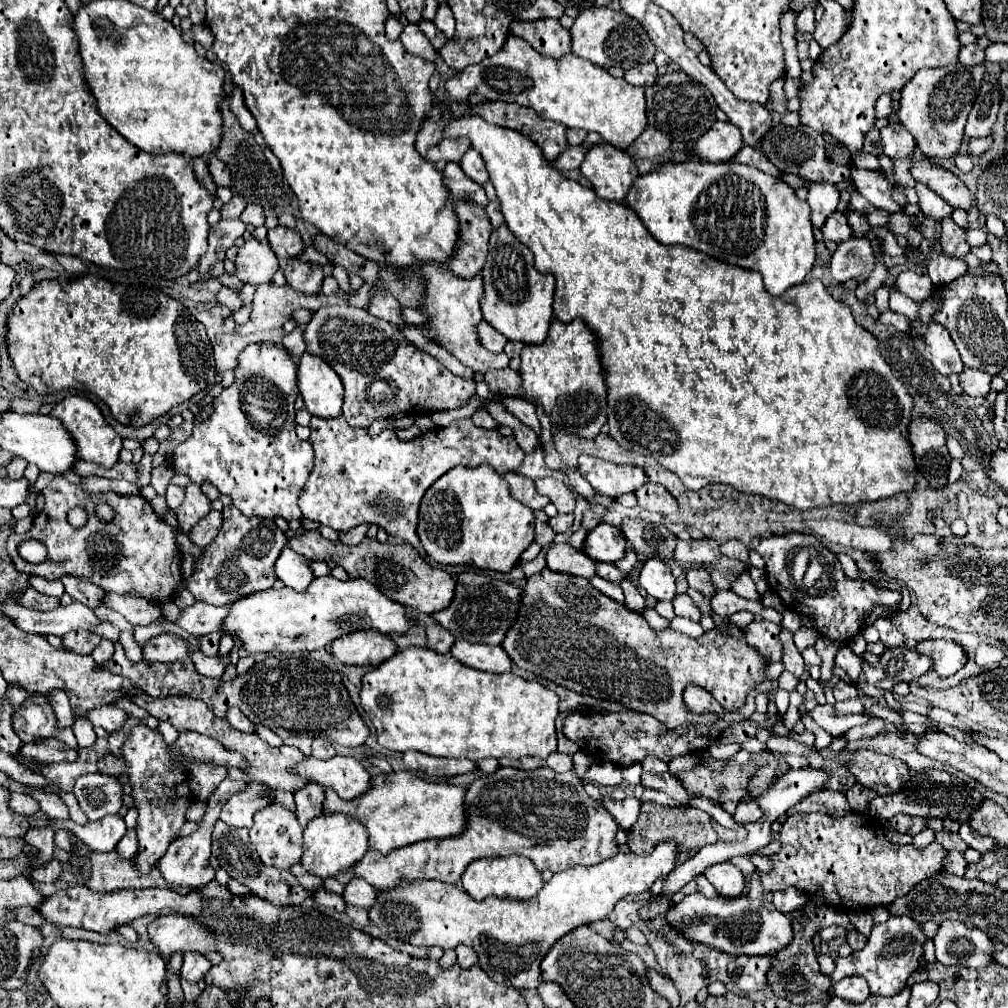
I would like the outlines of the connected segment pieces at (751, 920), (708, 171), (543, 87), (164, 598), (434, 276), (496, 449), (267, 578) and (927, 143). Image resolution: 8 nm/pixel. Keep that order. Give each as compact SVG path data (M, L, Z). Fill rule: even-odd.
M700 893L686 895L682 903L674 905L674 909L668 911L666 919L668 923L676 925L688 939L712 945L730 955L772 955L788 947L792 941L790 919L784 913L776 911L770 901L762 903L748 897L708 899Z
M664 163L658 169L636 179L628 191L628 207L638 213L646 229L664 245L686 245L712 255L730 265L762 273L764 287L770 295L782 295L788 287L804 281L814 265L816 241L812 235L810 207L796 197L796 191L782 179L766 175L764 171L742 163Z
M514 33L508 35L496 55L482 59L478 65L468 65L444 83L444 97L450 103L460 103L474 93L484 95L488 101L520 103L534 109L542 119L562 123L564 127L598 131L606 143L618 149L628 147L646 127L646 97L642 87L612 77L606 69L572 53L562 59L540 55Z
M60 475L52 479L52 483L42 491L46 503L44 509L34 517L32 529L24 535L12 533L8 537L8 553L16 565L16 569L24 573L42 575L46 579L60 579L60 575L76 575L80 579L88 579L98 585L106 593L118 595L138 595L146 601L154 601L158 605L174 601L178 589L182 587L182 555L178 545L178 535L190 535L192 527L210 513L210 499L200 491L200 485L186 485L186 501L182 505L182 519L178 519L178 527L170 527L162 517L158 517L152 505L140 497L128 497L118 493L98 493L86 495L78 485L68 483ZM108 503L114 509L114 521L102 521L96 515L96 505ZM82 505L88 511L88 523L82 529L72 529L66 521L66 513ZM26 539L42 541L48 547L48 557L44 563L28 563L18 555L18 543Z
M424 263L420 267L420 273L424 277L424 293L422 293L422 303L418 311L428 317L422 327L432 333L432 341L442 345L448 353L452 353L462 365L470 367L476 373L486 373L492 369L506 369L508 367L508 355L506 353L490 353L482 343L476 333L476 327L484 321L482 311L480 311L480 301L484 299L484 287L482 287L482 277L478 275L476 279L462 281L452 273L442 271L440 263Z
M312 417L310 429L312 429L310 441L314 447L314 469L298 499L302 517L328 525L336 531L348 531L360 523L376 523L378 527L384 527L388 535L396 535L416 549L420 549L420 541L416 535L418 505L426 489L436 479L440 479L444 473L448 473L456 465L478 467L482 463L494 467L500 475L504 475L508 471L514 471L524 459L524 451L516 443L514 435L504 437L498 431L480 429L472 423L472 419L462 419L462 421L452 423L450 427L434 429L408 443L402 443L392 429L384 429L378 437L368 437L366 429L348 427L348 423L344 423L344 417L336 417L336 419Z
M234 505L224 507L222 517L224 523L216 539L204 549L202 559L196 563L194 573L186 581L186 589L196 597L196 601L210 605L230 605L250 593L270 589L276 583L274 563L288 545L288 537L272 519L246 517Z
M956 63L952 67L940 69L920 69L904 87L898 107L898 121L912 133L916 147L924 157L954 157L962 137L966 117L972 109L972 103L980 91L986 67L972 65L966 67Z

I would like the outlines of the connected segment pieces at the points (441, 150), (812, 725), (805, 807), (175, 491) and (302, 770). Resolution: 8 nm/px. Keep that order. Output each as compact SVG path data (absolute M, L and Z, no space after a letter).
M456 137L456 139L442 139L438 145L430 147L426 153L426 159L436 163L440 159L444 161L460 161L462 155L468 151L470 141L464 137Z
M808 711L805 712L805 715L806 716L803 716L801 720L806 730L811 731L815 735L815 746L818 749L827 748L831 744L833 737L828 732L823 731L823 729L813 721Z
M822 789L812 793L808 799L804 799L802 803L796 805L794 811L818 811L818 813L826 813L835 817L842 817L850 811L850 805L846 801L846 793L844 791L834 791L831 789Z
M168 485L168 491L166 491L166 503L170 509L178 509L184 501L184 489L178 487L178 485Z
M336 755L328 761L306 757L294 767L294 771L298 775L310 777L318 785L334 789L342 799L360 797L372 787L372 773L354 757Z

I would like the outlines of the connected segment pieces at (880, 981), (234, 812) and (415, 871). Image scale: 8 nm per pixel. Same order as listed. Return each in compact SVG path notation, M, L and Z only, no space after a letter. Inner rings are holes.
M908 915L890 917L886 923L874 925L868 943L864 949L850 953L848 957L836 959L834 981L840 981L850 975L860 975L868 981L870 991L876 995L894 995L900 993L908 981L908 977L920 967L920 959L924 955L924 945L928 937L922 931L922 925Z
M248 781L246 787L238 793L234 793L220 813L220 819L228 823L230 827L252 827L252 815L268 805L272 805L274 799L270 797L270 789L264 783Z
M500 767L490 775L484 775L466 787L464 795L464 813L466 827L462 833L446 839L428 839L420 843L412 843L400 849L382 855L378 851L368 849L364 859L354 865L354 875L366 879L378 891L394 887L398 879L438 879L444 883L458 883L464 869L482 857L508 857L508 855L524 855L528 857L538 871L564 871L576 865L594 865L604 859L612 859L618 855L616 831L620 825L616 819L604 809L602 801L594 801L586 791L582 781L572 773L556 773L550 767L520 771L512 767Z

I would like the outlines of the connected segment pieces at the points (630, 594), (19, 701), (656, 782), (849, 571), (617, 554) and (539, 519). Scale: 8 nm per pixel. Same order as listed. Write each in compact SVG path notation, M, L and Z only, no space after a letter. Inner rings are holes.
M624 579L624 583L620 583L620 587L624 589L624 595L626 595L626 605L628 605L630 609L634 609L634 611L642 611L642 609L646 607L644 597L638 593L638 589L636 589L630 581L626 581L626 579Z
M10 685L8 689L6 689L6 699L10 701L10 705L12 705L12 709L16 711L16 709L20 709L22 705L24 705L24 701L28 701L32 697L32 691L26 691L24 687L14 687L14 685Z
M644 773L642 775L642 785L644 787L654 787L654 789L660 789L664 791L668 797L672 797L676 803L688 807L690 805L690 799L692 795L684 789L684 785L672 777L670 773L664 773L664 775L654 775L654 773Z
M840 554L837 556L840 564L842 565L842 569L848 577L852 579L860 578L860 572L857 568L855 561L846 554Z
M600 523L588 533L584 553L594 561L616 563L626 555L626 537L618 525Z
M536 511L536 521L534 521L534 531L536 531L536 537L534 541L540 545L540 547L550 547L556 533L550 529L548 525L548 515L544 511Z

